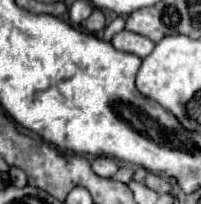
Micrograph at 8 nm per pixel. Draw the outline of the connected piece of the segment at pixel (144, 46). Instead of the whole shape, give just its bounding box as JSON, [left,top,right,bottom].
[112,31,154,57]

